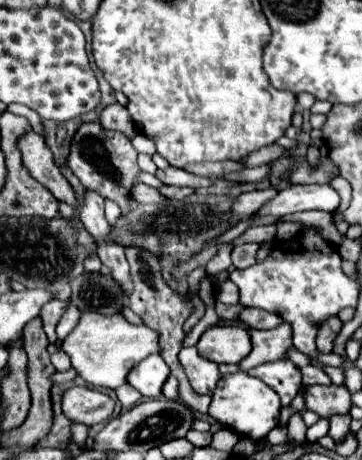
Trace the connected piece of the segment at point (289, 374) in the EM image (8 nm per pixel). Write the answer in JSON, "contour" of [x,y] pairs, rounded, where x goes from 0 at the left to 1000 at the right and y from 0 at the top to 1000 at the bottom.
{"contour":[[[801,780],[724,789],[685,807],[691,815],[740,833],[773,863],[776,883],[793,883],[834,841],[834,811]]]}

